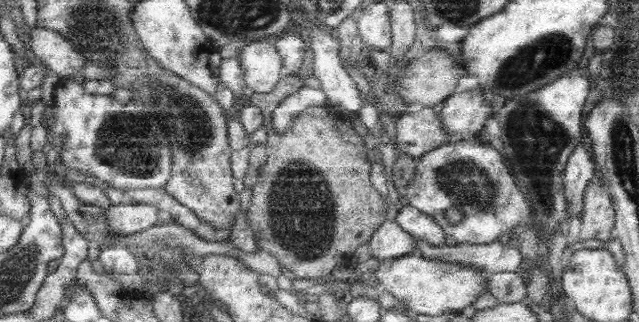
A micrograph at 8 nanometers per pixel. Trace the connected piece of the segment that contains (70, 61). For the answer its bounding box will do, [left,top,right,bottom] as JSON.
[30,27,89,81]

